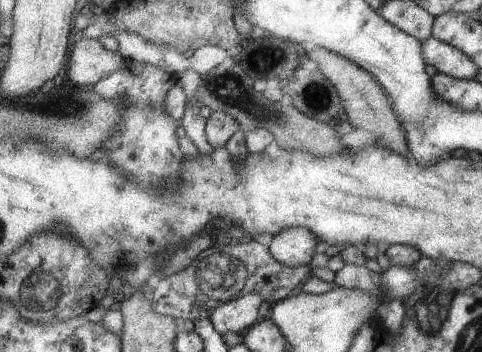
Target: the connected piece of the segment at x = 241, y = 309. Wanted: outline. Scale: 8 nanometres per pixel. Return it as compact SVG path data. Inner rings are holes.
M249 293L236 300L224 302L213 311L211 320L222 335L226 332L240 334L242 330L251 328L257 322L264 302L265 298L260 294Z

